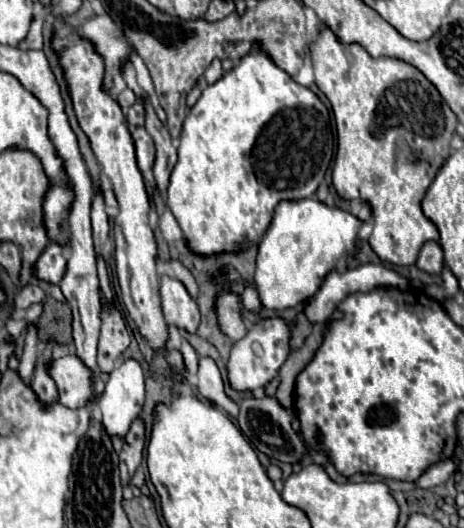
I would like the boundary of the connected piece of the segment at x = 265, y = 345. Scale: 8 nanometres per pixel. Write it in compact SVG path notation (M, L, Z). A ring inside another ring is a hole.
M267 317L257 321L247 335L237 341L231 349L231 357L227 363L227 373L229 373L229 383L237 391L255 391L259 387L265 387L281 369L285 363L291 347L291 329L283 317Z

